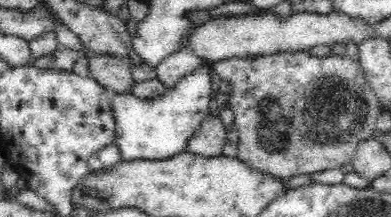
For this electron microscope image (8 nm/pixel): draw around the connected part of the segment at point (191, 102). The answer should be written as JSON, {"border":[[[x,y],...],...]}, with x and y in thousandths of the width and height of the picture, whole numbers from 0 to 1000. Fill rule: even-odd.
{"border":[[[540,286],[524,290],[504,327],[458,364],[437,419],[384,461],[335,429],[286,433],[286,553],[297,576],[286,664],[307,687],[309,742],[422,737],[473,700],[483,641],[535,535],[535,465],[547,438],[537,369],[542,327]]]}

